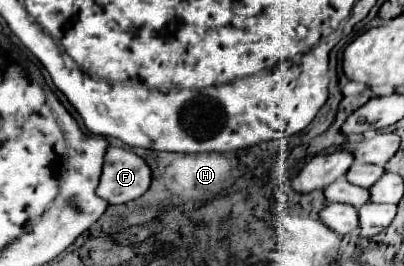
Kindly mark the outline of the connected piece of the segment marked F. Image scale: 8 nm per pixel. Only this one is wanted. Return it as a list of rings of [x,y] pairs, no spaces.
[[[107,147],[97,195],[111,205],[141,197],[151,183],[151,169],[143,157],[123,147]]]

